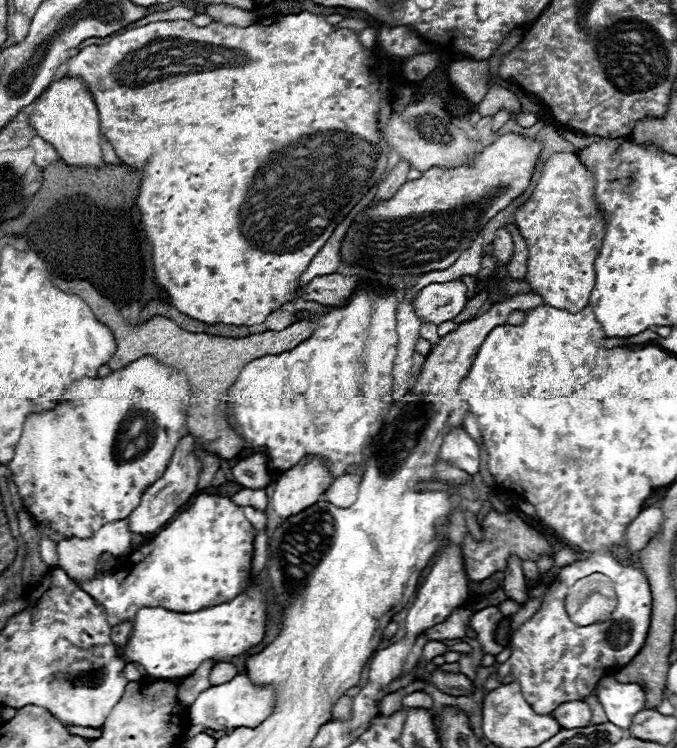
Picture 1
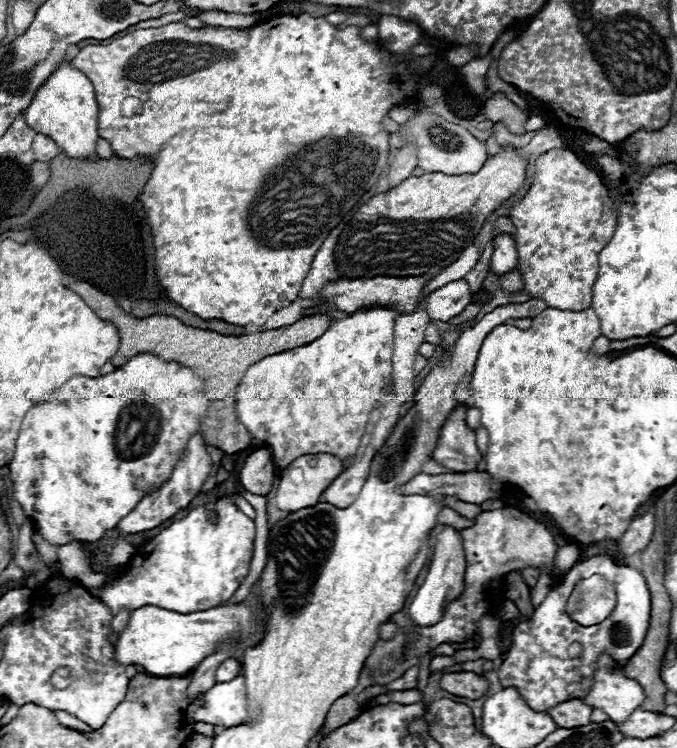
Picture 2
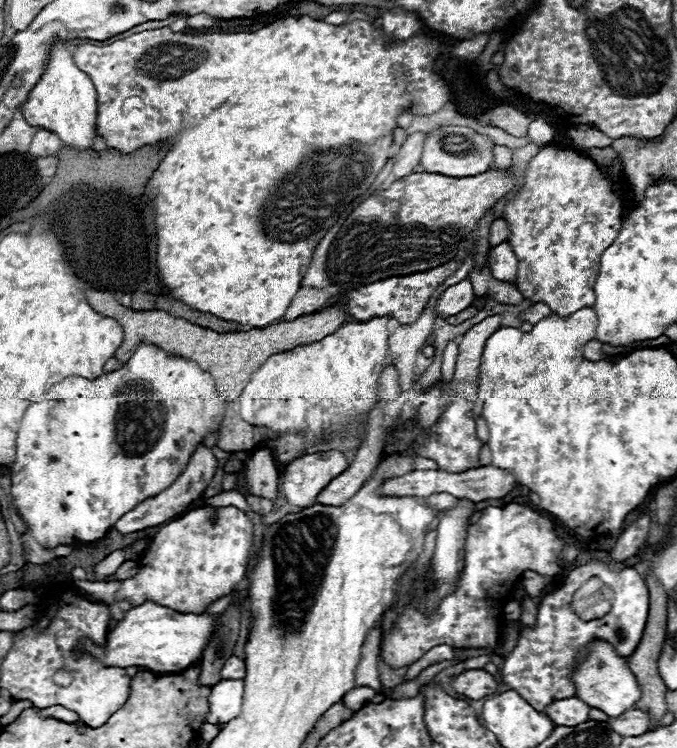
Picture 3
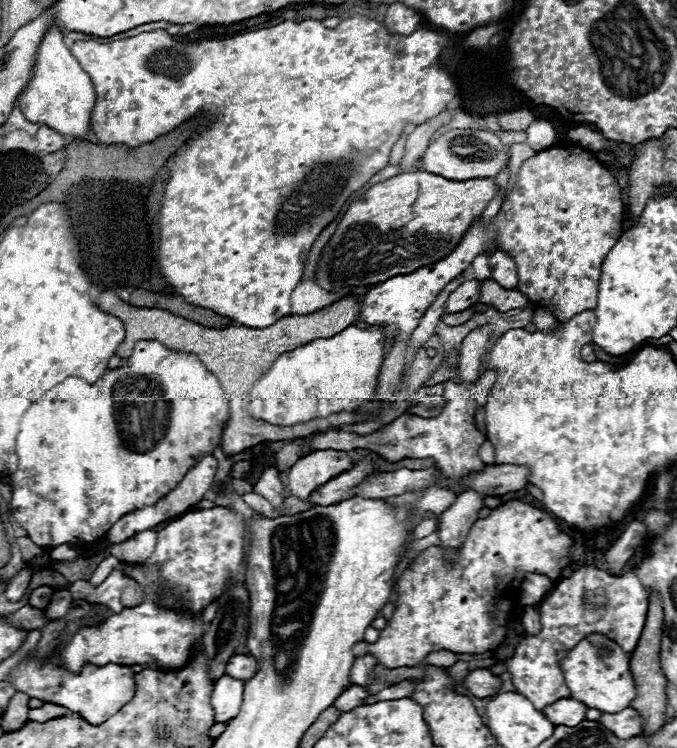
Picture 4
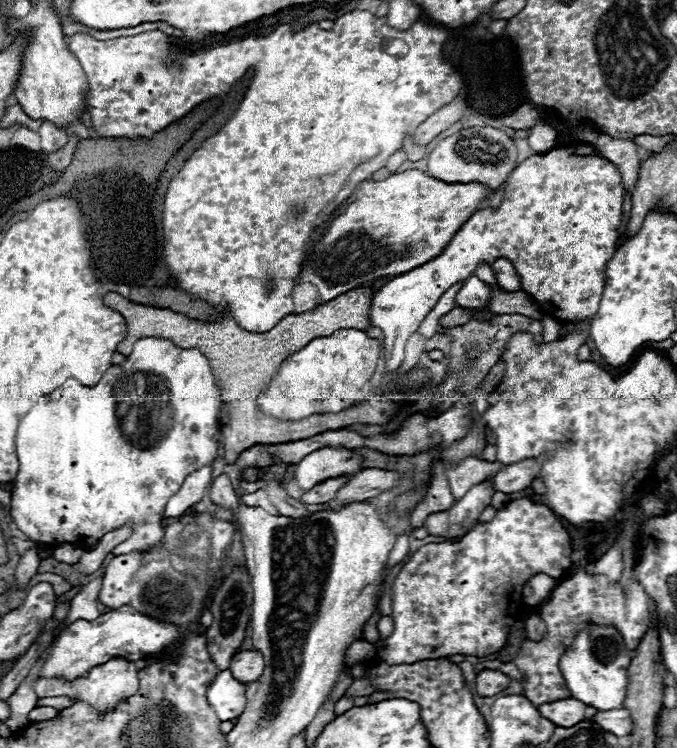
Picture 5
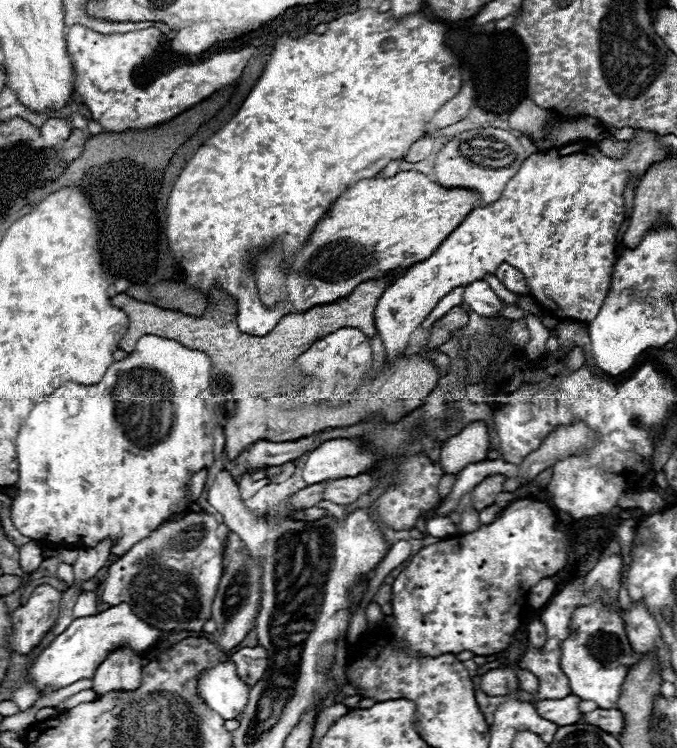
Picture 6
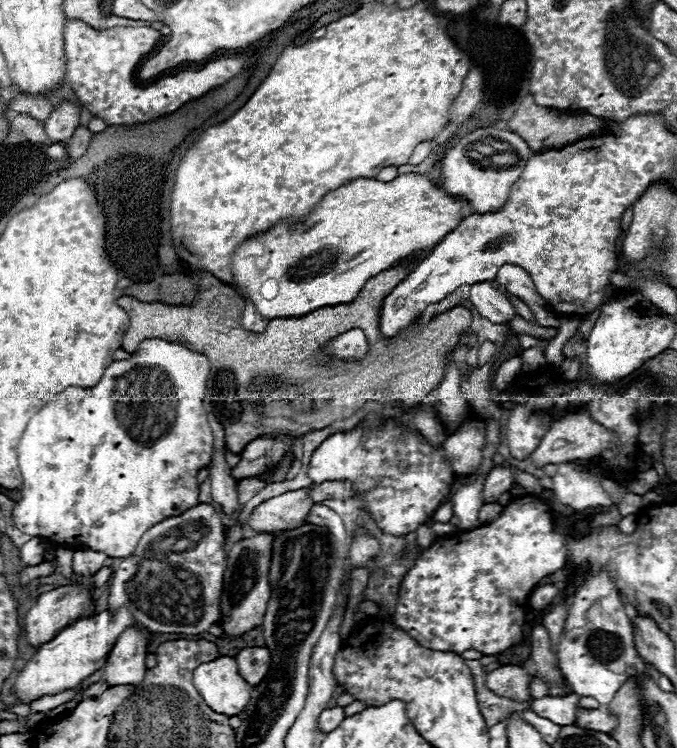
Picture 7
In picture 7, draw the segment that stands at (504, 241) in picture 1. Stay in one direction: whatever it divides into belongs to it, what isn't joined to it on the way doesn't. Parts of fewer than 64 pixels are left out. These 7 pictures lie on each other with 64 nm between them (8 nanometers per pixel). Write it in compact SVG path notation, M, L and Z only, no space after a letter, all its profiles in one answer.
M504 264L500 270L498 270L498 276L496 276L496 284L498 286L504 286L510 294L522 298L530 310L536 314L536 322L540 326L546 326L546 328L558 328L560 326L560 318L556 318L548 304L538 296L534 284L532 284L532 278L520 268L520 266L512 266L512 264Z

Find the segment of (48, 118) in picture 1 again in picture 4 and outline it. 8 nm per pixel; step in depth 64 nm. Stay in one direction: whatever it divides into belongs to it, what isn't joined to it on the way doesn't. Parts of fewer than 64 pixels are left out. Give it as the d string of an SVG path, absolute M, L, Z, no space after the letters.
M52 26L46 32L44 42L38 50L34 78L18 98L18 106L26 116L26 120L42 124L40 130L36 132L36 144L38 144L36 150L40 154L52 154L64 148L66 140L70 142L86 140L86 134L92 130L90 118L94 112L94 102L96 102L96 90L90 76L80 68L78 60L72 56L70 48L64 42L62 32L56 26Z

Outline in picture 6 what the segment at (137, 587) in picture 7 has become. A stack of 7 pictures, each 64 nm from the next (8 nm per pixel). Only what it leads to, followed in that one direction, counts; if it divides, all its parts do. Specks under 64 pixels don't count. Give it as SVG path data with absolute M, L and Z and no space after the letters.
M188 512L180 520L164 522L150 538L138 542L128 554L120 556L108 566L108 574L100 586L102 602L118 606L122 602L130 604L132 610L162 630L190 630L200 632L206 618L212 614L212 600L222 576L222 552L224 546L216 536L218 522L206 512Z

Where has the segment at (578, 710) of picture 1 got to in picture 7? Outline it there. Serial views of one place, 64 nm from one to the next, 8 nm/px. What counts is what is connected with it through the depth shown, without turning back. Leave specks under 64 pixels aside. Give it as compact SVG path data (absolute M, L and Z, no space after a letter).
M568 694L562 698L538 698L532 700L532 710L542 716L550 718L550 722L558 722L558 726L568 726L576 722L576 710L578 710L580 698L576 694Z

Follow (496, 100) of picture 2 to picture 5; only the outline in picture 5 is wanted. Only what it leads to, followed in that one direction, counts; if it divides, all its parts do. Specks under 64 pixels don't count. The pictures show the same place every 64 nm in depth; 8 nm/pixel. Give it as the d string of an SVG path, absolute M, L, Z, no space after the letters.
M524 104L511 114L502 117L504 126L514 128L514 130L530 130L540 118L540 112L536 110L534 104Z

